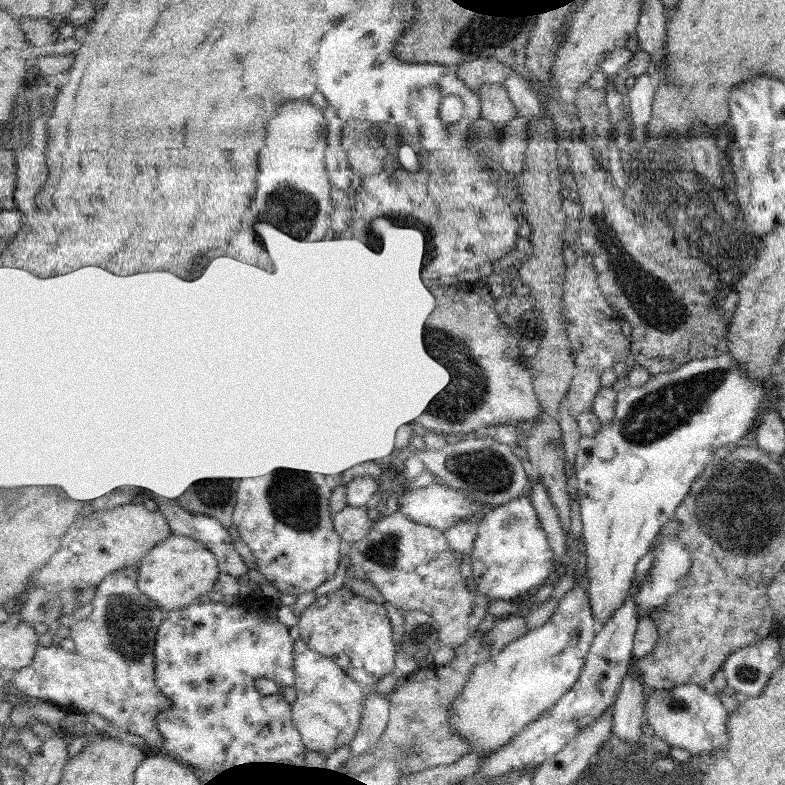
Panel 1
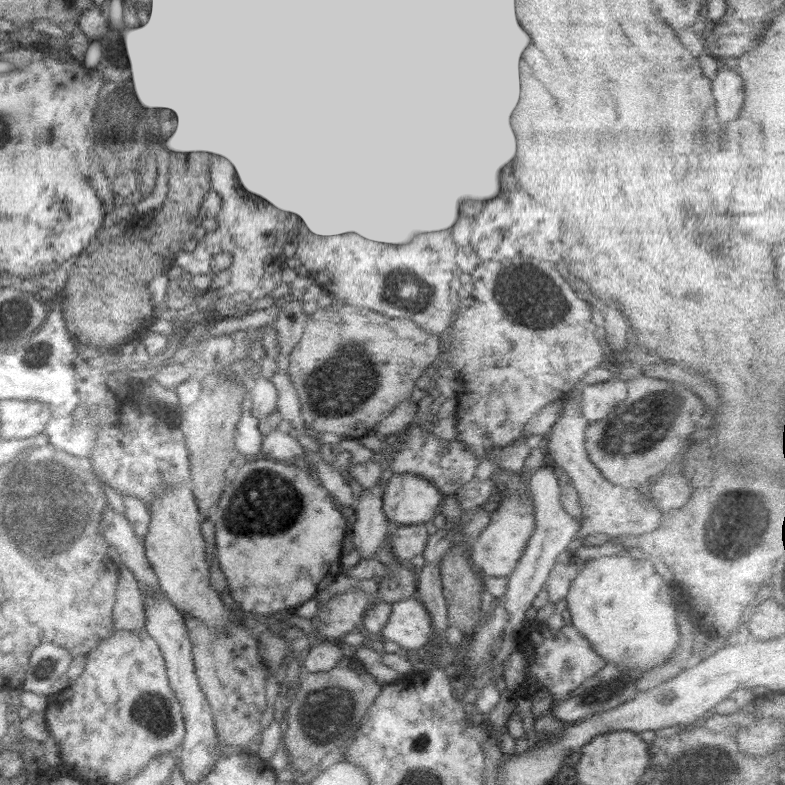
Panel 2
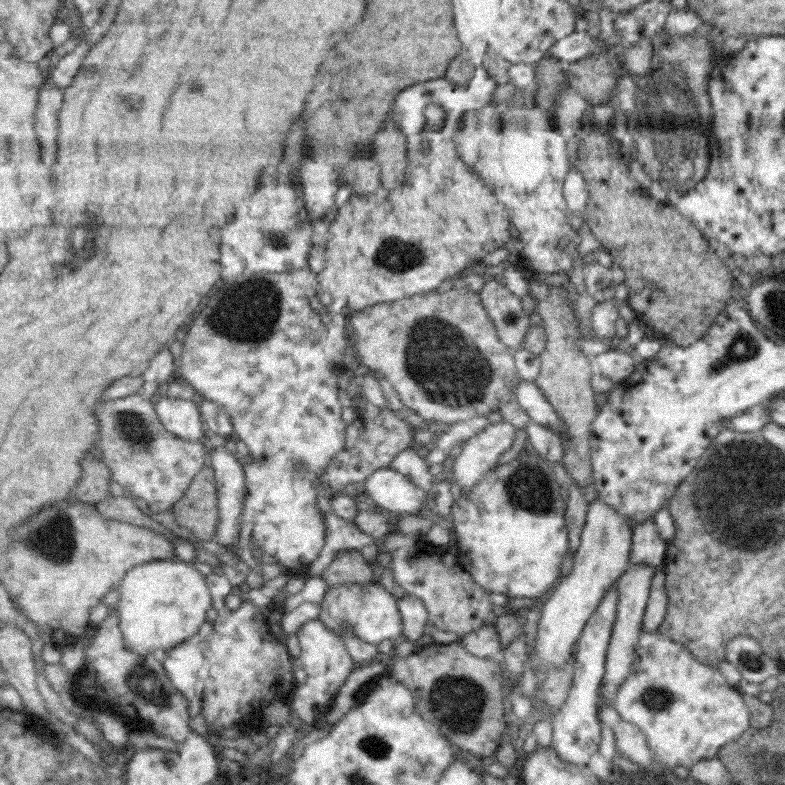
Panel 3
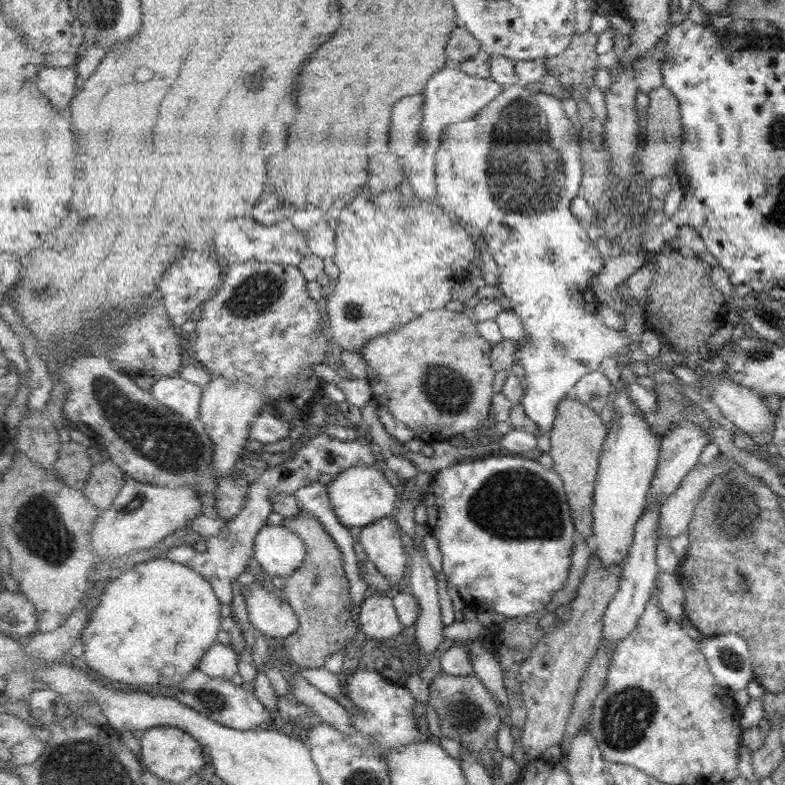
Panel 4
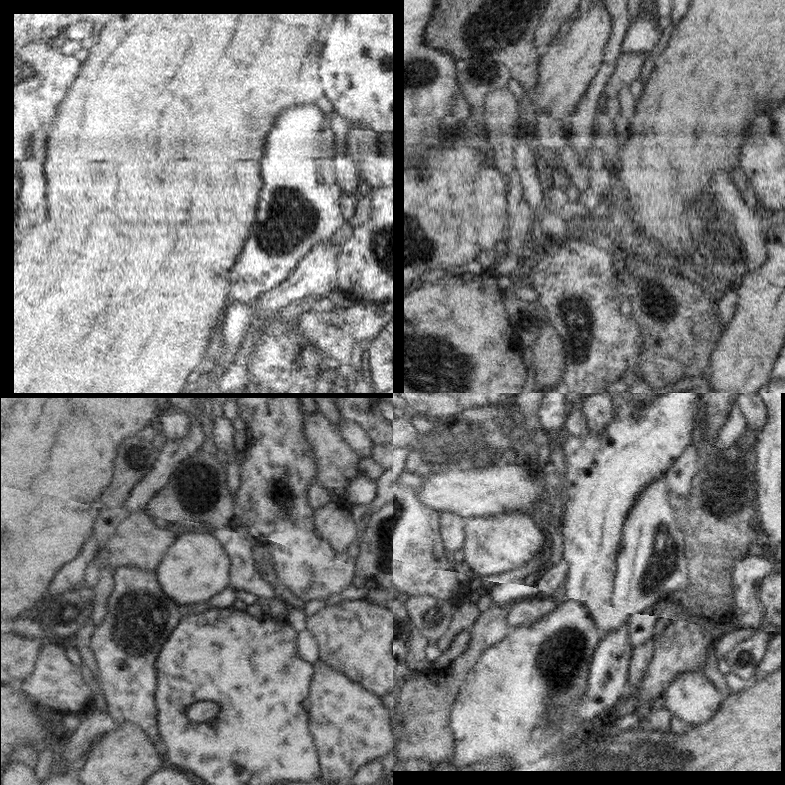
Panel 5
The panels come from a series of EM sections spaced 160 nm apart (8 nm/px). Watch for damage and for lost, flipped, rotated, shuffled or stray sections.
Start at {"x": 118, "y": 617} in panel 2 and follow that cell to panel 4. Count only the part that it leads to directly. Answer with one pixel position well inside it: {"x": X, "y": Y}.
{"x": 672, "y": 593}

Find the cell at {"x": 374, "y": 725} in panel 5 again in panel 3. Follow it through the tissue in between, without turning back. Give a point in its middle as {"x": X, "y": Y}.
{"x": 325, "y": 659}

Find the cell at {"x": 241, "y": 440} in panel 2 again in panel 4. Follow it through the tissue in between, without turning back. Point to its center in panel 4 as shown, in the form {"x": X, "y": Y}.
{"x": 513, "y": 173}

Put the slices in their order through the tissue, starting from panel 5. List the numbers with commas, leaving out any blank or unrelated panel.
5, 1, 3, 2, 4

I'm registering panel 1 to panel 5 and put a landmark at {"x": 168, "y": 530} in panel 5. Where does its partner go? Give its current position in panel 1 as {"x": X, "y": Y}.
{"x": 158, "y": 523}

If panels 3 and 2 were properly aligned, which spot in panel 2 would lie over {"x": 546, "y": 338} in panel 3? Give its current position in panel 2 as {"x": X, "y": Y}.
{"x": 243, "y": 351}

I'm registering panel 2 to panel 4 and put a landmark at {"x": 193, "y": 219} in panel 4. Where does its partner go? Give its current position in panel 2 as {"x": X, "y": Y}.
{"x": 591, "y": 219}

